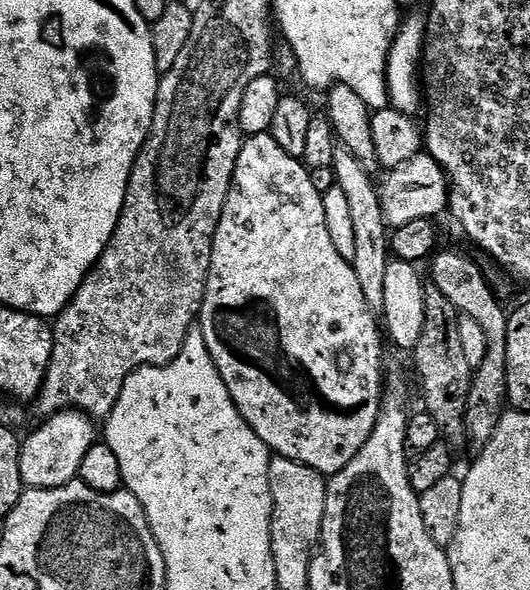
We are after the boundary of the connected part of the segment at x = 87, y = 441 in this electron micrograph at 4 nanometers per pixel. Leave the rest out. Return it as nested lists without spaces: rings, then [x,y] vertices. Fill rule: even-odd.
[[[61,410],[58,414],[49,415],[43,422],[46,422],[43,426],[36,427],[30,435],[22,438],[20,476],[23,487],[31,490],[60,488],[75,481],[85,456],[96,445],[95,423],[79,410]]]

